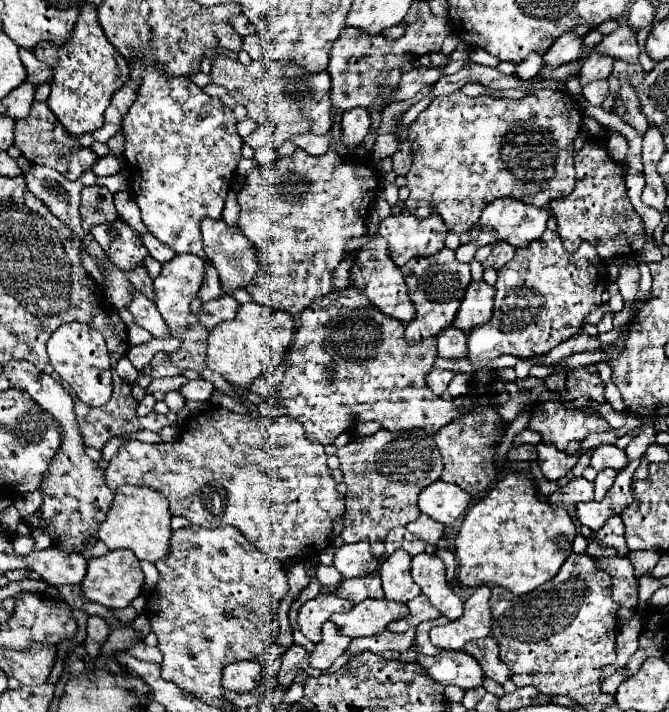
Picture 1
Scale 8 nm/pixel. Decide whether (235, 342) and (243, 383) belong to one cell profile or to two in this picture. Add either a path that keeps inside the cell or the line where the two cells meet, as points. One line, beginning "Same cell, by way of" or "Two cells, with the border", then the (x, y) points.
Same cell, by way of (242, 363)

